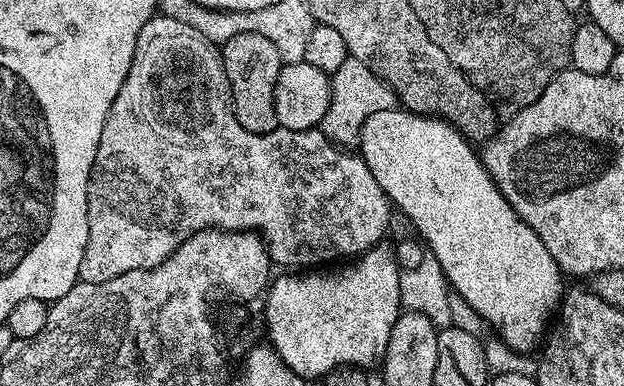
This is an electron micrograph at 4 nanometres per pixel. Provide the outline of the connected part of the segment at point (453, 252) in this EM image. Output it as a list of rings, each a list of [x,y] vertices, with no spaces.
[[[392,108],[387,111],[375,112],[363,124],[359,143],[361,159],[365,161],[367,168],[371,168],[371,176],[375,176],[379,188],[383,188],[383,192],[390,203],[396,209],[398,206],[409,217],[410,224],[418,230],[416,233],[419,235],[420,241],[427,247],[428,253],[433,254],[435,260],[439,260],[445,278],[449,281],[449,285],[456,292],[456,295],[465,300],[471,308],[475,308],[475,312],[481,317],[482,323],[488,329],[490,326],[493,329],[492,333],[500,338],[502,342],[506,342],[510,348],[518,352],[533,352],[529,350],[535,349],[538,345],[537,350],[542,345],[543,339],[550,329],[551,319],[558,313],[563,297],[563,285],[561,286],[563,275],[555,264],[551,252],[547,252],[547,244],[543,244],[543,240],[539,240],[536,232],[517,215],[515,208],[511,208],[511,204],[507,204],[503,192],[499,192],[495,180],[487,172],[482,155],[478,151],[476,154],[473,150],[476,150],[474,143],[463,137],[450,122],[445,122],[442,118],[431,118],[423,114],[415,114],[412,110],[404,108]]]

